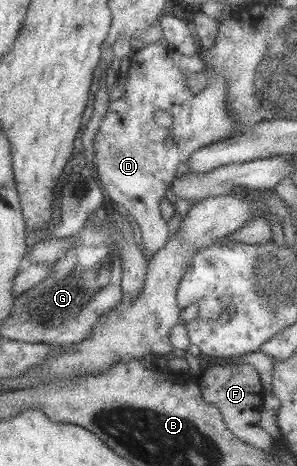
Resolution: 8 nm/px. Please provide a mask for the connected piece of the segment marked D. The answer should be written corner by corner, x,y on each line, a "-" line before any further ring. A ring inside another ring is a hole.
160,42
143,44
140,48
134,49
129,57
123,91
122,94
116,93
111,96
110,101
107,102
107,110
93,137
93,156
89,165
93,167
92,175
97,178
97,182
103,189
107,206
121,209
127,215
131,215
141,230
143,246
149,254
153,255
168,241
169,231
166,221
160,216
160,208
165,205
164,193
175,177
177,165
187,161
196,149
227,139
242,128
225,107
224,79
218,73
214,73
210,67
206,67
199,54
187,57
175,52
169,45
163,46
-
197,72
208,73
208,84
202,91
192,94
185,87
185,78
190,73
-
158,109
164,109
171,114
171,125
161,127
154,120
153,111

